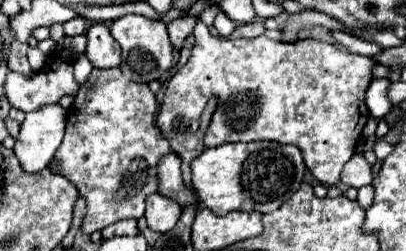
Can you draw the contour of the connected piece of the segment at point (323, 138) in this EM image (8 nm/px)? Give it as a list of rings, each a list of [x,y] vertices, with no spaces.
[[[197,20],[195,26],[195,46],[191,60],[167,82],[165,100],[157,116],[157,126],[163,134],[173,130],[193,130],[195,110],[203,110],[211,96],[217,98],[217,108],[205,132],[205,148],[213,148],[225,142],[253,142],[253,140],[273,140],[279,144],[293,144],[301,150],[309,172],[321,184],[337,184],[343,164],[355,154],[355,146],[361,138],[363,126],[369,120],[369,110],[365,106],[365,92],[373,80],[373,68],[377,60],[357,56],[337,48],[335,44],[325,44],[317,40],[297,40],[295,44],[269,40],[267,36],[257,36],[253,40],[227,40],[213,38],[207,26]]]

